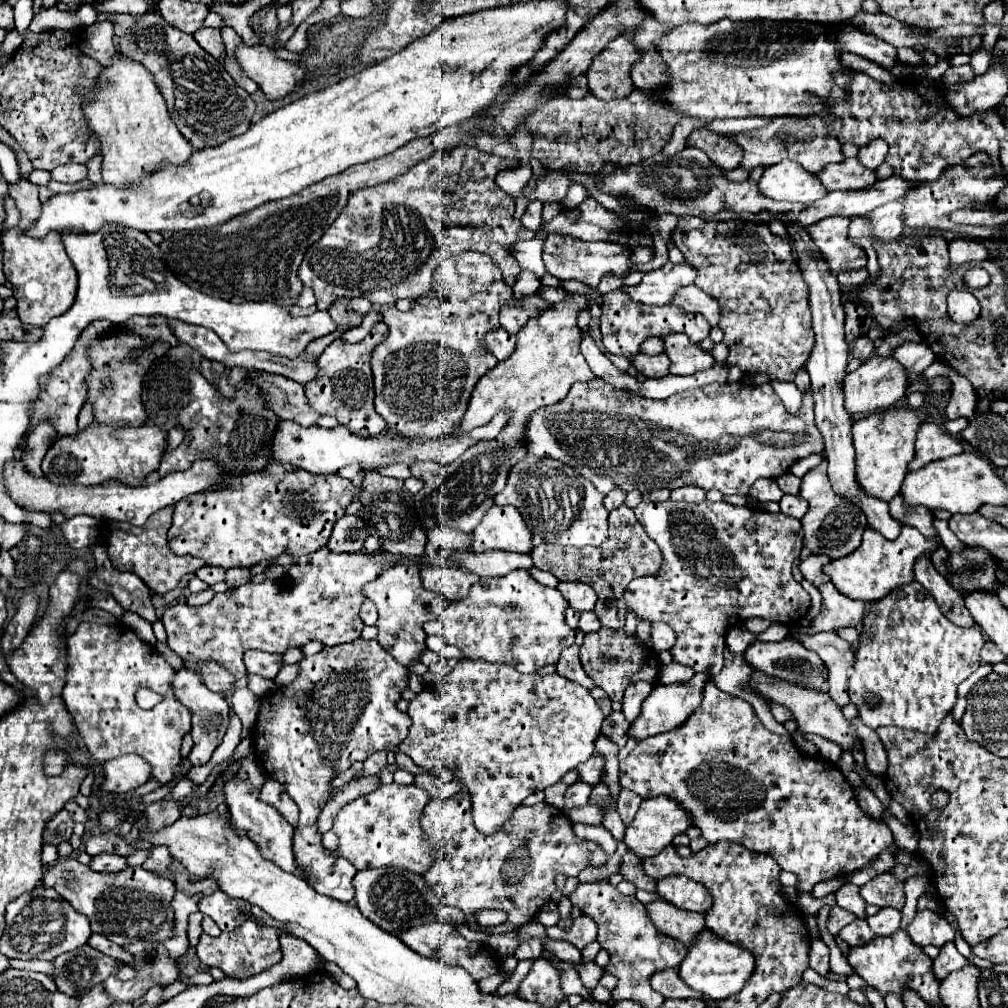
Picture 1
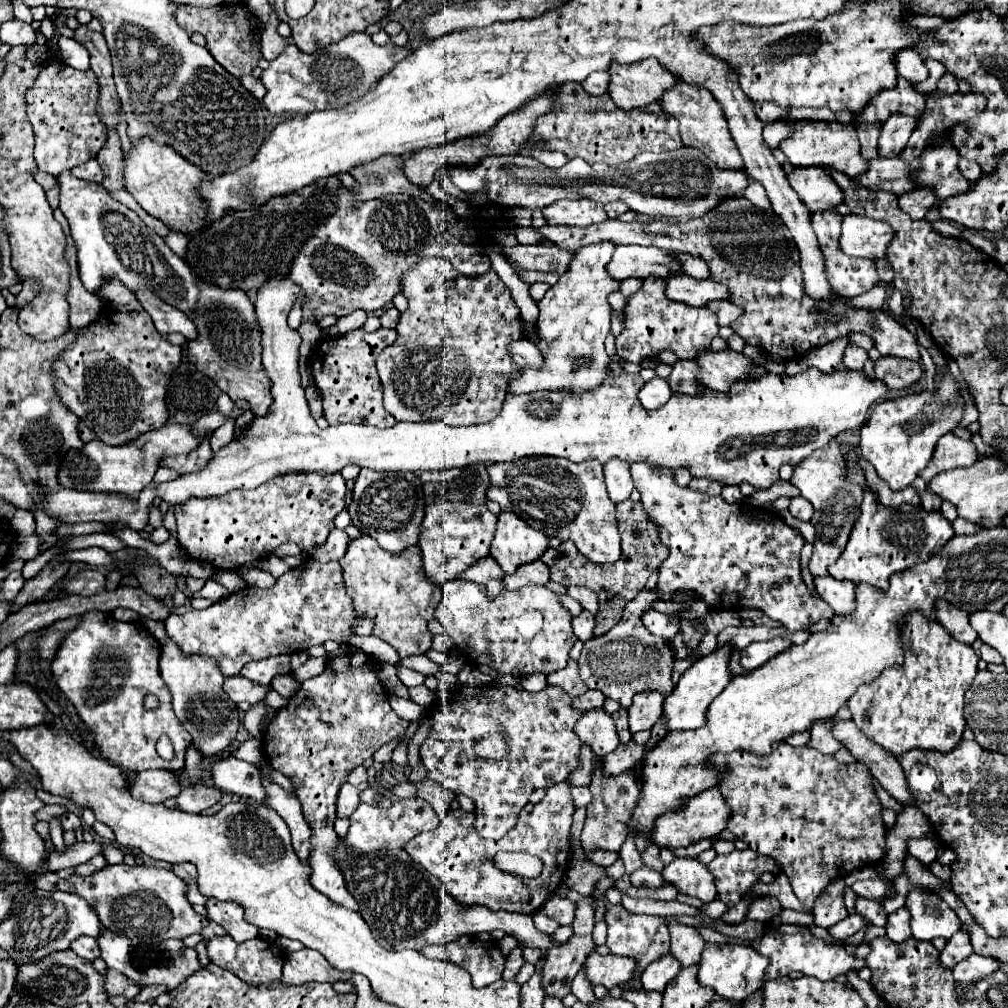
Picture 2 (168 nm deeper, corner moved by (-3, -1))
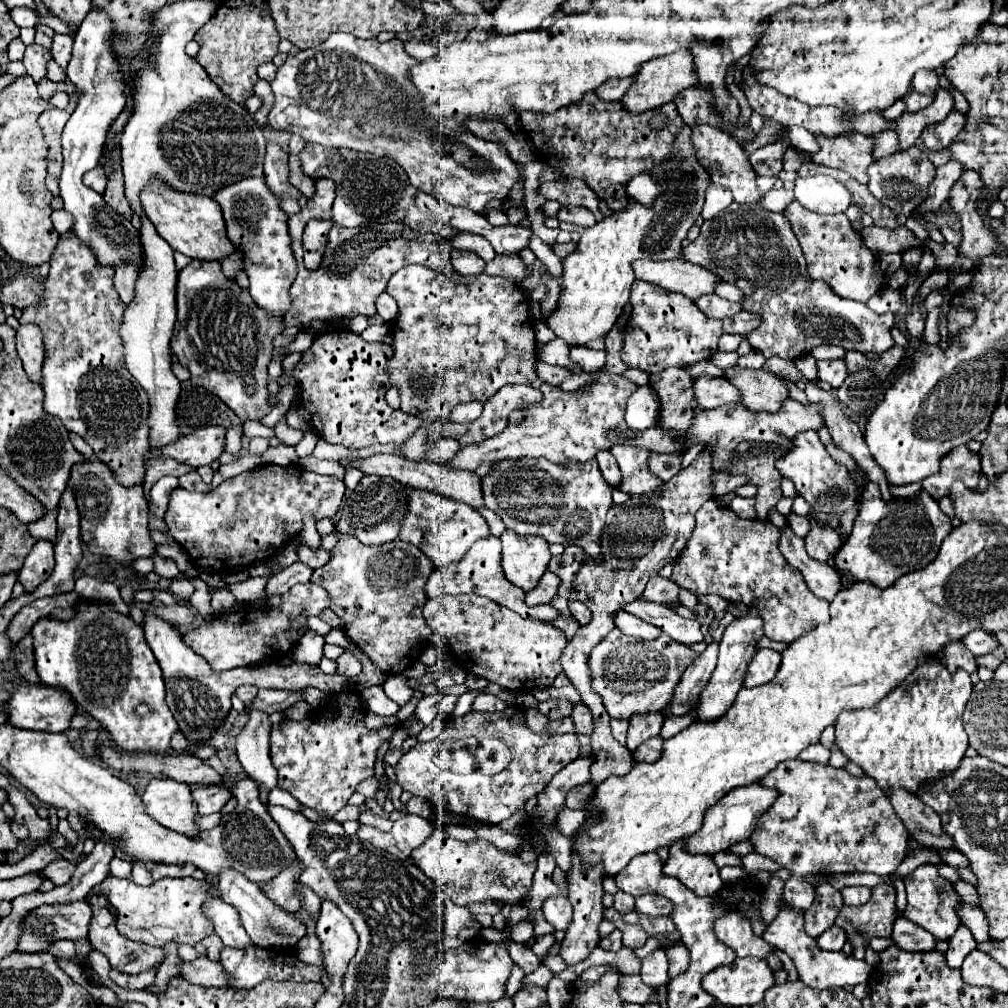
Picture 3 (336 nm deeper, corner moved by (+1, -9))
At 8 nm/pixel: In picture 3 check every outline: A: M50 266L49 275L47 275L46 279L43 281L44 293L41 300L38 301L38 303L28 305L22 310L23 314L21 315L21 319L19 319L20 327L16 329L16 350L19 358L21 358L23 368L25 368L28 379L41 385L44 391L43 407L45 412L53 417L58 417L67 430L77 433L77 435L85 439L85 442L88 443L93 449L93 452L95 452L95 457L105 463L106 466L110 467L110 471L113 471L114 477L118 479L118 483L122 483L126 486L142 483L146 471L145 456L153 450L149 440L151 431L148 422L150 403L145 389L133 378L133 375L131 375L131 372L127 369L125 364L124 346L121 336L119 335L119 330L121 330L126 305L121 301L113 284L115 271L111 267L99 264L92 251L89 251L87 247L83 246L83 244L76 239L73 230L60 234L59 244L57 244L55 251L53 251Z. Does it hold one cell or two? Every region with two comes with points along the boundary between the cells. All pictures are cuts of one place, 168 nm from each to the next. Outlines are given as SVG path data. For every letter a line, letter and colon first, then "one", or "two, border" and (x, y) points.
A: two, border (20, 324), (26, 322), (34, 323), (41, 329), (44, 358), (41, 367), (40, 384)

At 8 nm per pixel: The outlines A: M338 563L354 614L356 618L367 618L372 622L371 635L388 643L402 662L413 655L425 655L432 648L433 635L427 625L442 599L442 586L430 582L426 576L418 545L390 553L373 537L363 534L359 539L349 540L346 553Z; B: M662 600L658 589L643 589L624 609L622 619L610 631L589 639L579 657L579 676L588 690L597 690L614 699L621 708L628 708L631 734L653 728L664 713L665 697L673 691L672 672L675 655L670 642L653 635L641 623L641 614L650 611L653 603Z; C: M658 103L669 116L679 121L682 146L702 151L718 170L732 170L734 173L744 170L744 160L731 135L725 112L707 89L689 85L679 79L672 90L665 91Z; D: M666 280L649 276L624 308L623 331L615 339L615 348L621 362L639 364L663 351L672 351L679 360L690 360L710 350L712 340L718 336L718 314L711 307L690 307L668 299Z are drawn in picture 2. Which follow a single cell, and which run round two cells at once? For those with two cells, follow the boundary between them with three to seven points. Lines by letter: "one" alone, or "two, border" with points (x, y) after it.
A: one
B: two, border (665, 696), (656, 690), (642, 690), (631, 700), (628, 707)
C: one
D: one

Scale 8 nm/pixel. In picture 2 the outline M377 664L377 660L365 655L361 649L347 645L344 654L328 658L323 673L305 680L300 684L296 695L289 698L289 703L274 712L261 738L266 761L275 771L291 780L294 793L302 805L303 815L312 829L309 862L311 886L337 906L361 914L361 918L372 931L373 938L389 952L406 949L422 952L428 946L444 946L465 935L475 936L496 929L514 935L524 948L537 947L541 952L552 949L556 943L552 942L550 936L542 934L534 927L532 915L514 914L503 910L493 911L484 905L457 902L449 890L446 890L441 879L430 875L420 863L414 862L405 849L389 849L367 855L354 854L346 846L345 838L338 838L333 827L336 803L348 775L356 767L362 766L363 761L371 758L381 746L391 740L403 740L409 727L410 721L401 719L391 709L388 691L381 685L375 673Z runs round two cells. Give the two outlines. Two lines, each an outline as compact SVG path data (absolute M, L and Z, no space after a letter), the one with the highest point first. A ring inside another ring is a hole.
M347 645L344 654L328 658L323 673L305 680L296 695L289 698L289 703L274 712L261 738L266 761L291 780L303 815L312 829L311 886L330 902L356 912L357 901L350 896L332 857L338 842L333 827L338 794L348 775L381 746L391 740L403 740L410 722L391 709L388 691L375 673L377 664L377 660L361 649Z
M338 838L332 857L343 875L350 896L357 901L358 913L372 931L373 938L382 945L386 951L397 952L411 949L422 952L428 946L444 946L456 941L465 935L475 936L487 931L501 929L505 934L512 934L524 948L537 947L541 952L552 949L556 943L552 942L550 936L538 931L532 921L532 915L514 914L510 911L493 911L484 905L461 904L446 890L441 879L430 875L420 863L411 859L405 849L389 849L384 852L373 852L371 854L354 854L346 846L345 838Z

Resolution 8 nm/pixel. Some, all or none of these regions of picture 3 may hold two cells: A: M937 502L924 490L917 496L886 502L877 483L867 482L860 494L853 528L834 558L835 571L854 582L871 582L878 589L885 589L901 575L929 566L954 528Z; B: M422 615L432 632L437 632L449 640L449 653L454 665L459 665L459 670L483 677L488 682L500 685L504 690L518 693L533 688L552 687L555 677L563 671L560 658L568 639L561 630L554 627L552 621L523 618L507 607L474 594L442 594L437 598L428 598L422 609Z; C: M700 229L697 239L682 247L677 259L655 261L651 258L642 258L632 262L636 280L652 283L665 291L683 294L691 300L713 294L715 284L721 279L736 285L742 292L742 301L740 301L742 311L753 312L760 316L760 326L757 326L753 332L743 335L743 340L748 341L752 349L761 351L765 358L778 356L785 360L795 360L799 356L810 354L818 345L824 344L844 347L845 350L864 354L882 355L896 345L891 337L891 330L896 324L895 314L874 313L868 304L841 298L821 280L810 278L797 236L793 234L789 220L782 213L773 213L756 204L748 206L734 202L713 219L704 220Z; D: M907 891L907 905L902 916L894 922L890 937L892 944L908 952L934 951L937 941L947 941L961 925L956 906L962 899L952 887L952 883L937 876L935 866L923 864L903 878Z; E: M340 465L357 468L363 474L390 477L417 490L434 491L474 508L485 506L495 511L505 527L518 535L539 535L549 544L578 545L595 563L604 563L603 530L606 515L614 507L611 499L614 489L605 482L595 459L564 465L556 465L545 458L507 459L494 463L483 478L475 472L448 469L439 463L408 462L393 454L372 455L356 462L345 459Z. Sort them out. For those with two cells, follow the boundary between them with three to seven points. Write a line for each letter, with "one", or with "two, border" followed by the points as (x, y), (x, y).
A: one
B: one
C: two, border (679, 257), (706, 267), (722, 278)
D: two, border (902, 916), (922, 926), (936, 941)
E: two, border (481, 478), (480, 486), (484, 505)

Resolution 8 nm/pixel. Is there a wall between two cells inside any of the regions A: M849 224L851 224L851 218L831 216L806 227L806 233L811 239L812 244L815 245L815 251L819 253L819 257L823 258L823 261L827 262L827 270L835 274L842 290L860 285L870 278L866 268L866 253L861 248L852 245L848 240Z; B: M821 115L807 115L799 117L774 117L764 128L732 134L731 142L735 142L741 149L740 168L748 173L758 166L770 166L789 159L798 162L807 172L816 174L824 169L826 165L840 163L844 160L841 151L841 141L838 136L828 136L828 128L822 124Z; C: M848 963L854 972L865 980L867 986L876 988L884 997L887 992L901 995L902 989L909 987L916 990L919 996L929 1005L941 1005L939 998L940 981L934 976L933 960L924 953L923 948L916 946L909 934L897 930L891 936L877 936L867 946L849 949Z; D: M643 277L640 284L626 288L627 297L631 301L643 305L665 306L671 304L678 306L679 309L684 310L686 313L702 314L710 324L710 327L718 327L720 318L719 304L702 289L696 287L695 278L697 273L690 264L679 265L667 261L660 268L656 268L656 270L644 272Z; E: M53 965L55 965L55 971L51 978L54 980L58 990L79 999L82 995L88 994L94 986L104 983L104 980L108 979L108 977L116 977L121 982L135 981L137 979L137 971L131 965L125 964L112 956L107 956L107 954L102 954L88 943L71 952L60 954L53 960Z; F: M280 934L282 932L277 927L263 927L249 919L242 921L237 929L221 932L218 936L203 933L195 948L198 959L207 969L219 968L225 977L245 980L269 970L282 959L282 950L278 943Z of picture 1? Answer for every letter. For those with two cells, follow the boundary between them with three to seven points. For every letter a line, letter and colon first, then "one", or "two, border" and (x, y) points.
A: two, border (865, 268), (846, 271), (836, 276)
B: one
C: one
D: two, border (694, 285), (684, 285), (670, 299), (670, 303)
E: one
F: one

